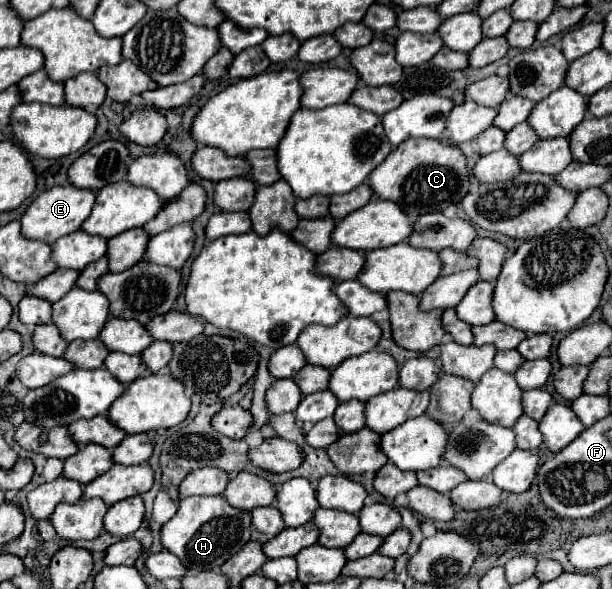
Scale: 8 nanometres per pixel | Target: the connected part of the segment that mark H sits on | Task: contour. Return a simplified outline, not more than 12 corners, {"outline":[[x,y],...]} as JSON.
{"outline":[[185,497],[161,543],[189,573],[219,571],[249,543],[251,513]]}

